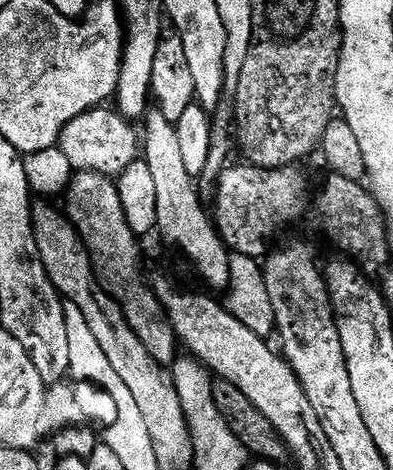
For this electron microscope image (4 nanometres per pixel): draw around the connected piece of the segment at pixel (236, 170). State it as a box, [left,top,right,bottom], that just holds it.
[212,165,307,261]

